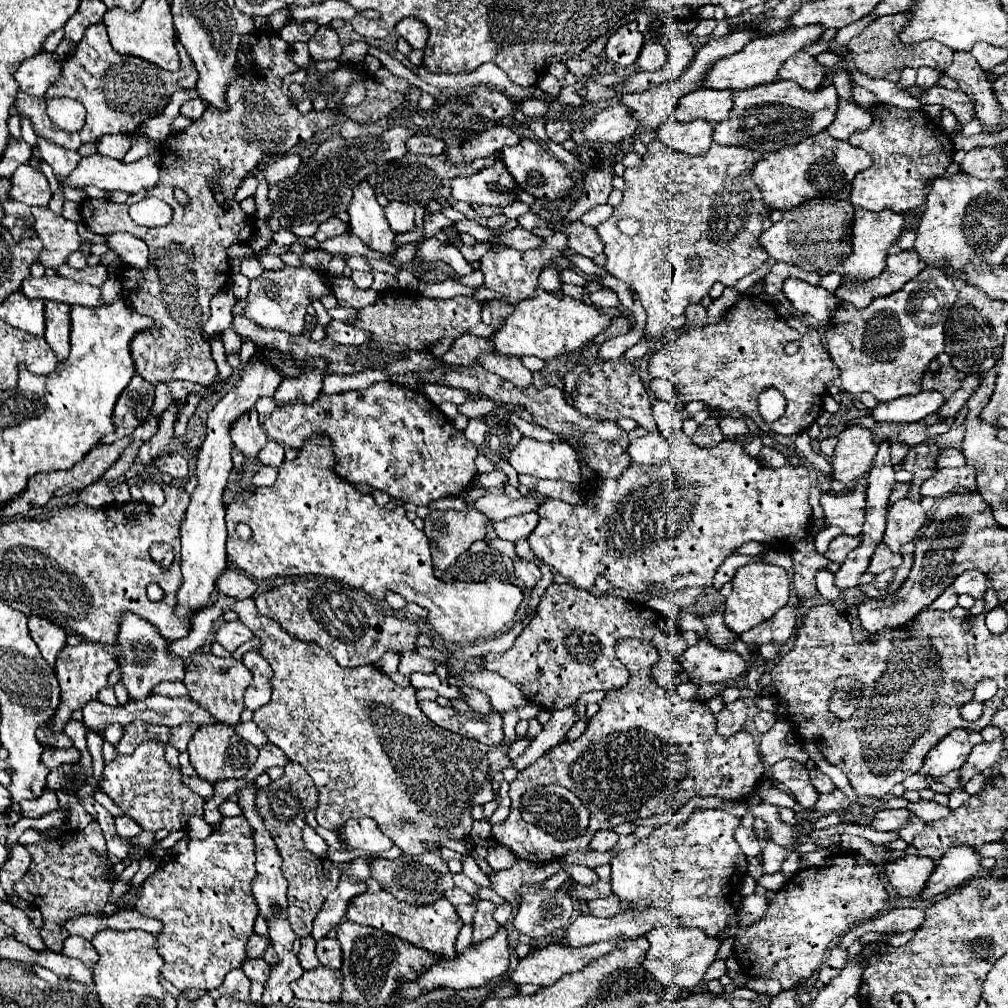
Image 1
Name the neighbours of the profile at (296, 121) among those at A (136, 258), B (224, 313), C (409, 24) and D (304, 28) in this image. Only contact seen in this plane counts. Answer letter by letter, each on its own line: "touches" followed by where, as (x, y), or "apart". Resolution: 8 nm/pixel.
A: touches (139, 239)
B: touches (209, 315)
C: apart
D: touches (283, 38)

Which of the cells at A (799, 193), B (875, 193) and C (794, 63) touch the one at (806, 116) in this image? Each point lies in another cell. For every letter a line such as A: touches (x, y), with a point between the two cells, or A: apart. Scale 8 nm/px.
A: touches (796, 143)
B: apart
C: touches (801, 85)

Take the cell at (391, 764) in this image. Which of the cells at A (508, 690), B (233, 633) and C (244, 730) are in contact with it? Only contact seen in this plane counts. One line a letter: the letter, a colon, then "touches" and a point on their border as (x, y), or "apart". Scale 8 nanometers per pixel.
A: touches (516, 707)
B: touches (247, 626)
C: touches (261, 731)

